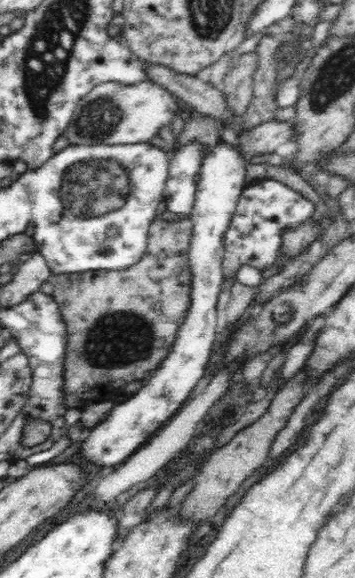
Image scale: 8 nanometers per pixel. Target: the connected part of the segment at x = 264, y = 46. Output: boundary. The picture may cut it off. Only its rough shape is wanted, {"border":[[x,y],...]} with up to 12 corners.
{"border":[[286,34],[263,37],[241,133],[275,118],[275,54]]}

